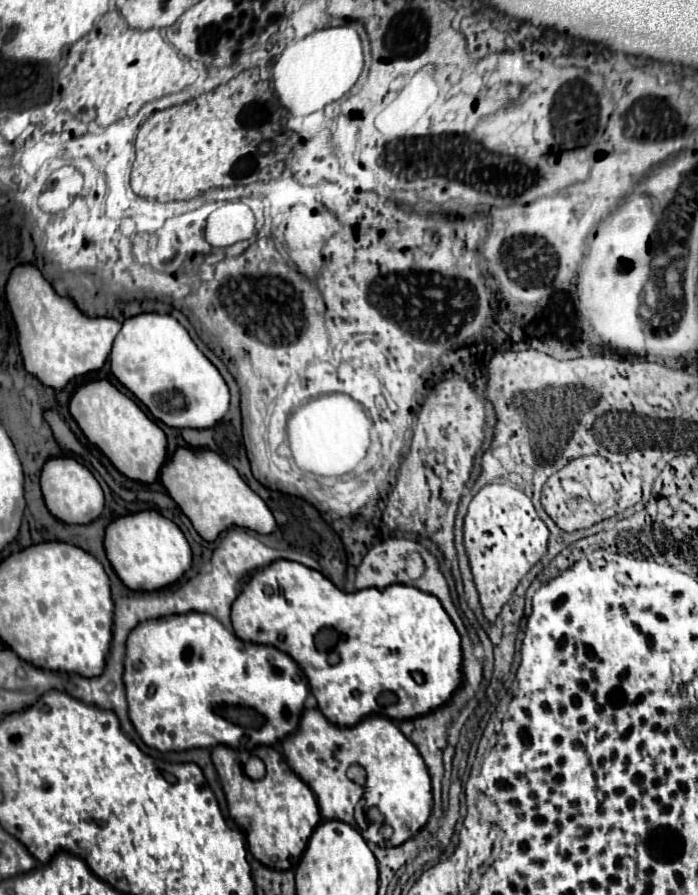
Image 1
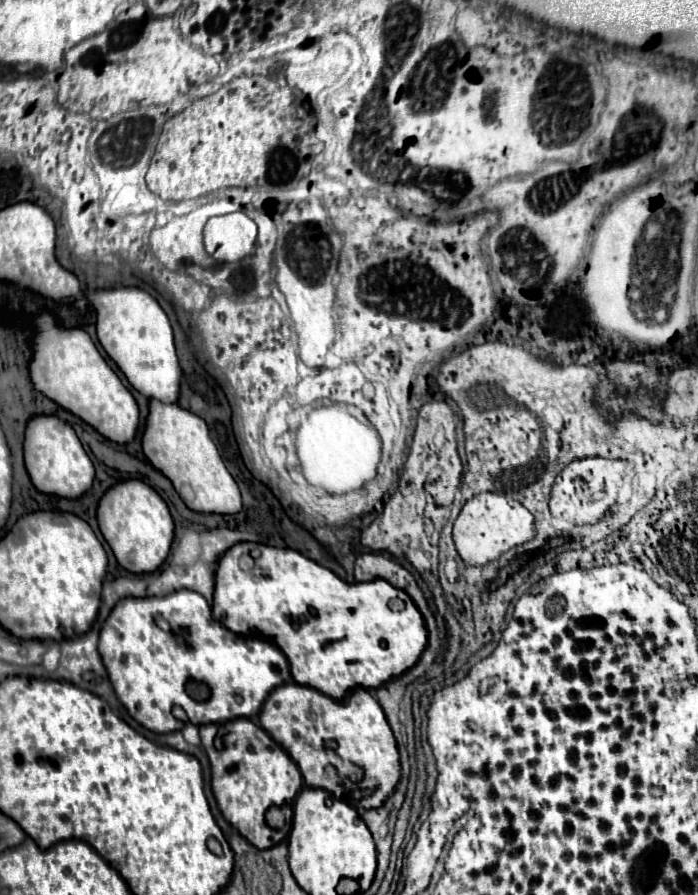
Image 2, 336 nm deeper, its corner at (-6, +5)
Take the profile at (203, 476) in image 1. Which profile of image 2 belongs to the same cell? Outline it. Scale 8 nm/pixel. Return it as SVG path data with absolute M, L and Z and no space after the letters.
M149 398L149 416L145 420L141 446L147 460L171 480L177 494L191 510L215 514L237 514L241 510L237 482L225 468L213 440L209 438L207 424L193 412L179 404L163 404Z

